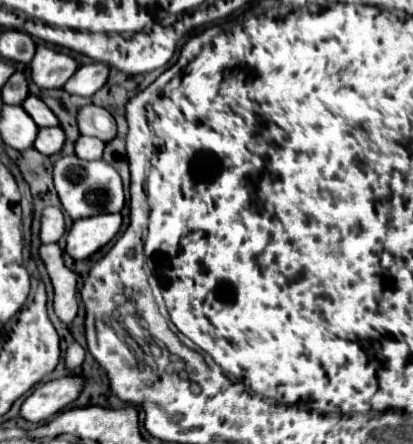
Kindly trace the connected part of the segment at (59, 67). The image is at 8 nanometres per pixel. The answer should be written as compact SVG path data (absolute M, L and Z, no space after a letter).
M39 45L31 61L31 79L41 89L61 89L77 67L79 63L71 55L55 51L47 45Z

